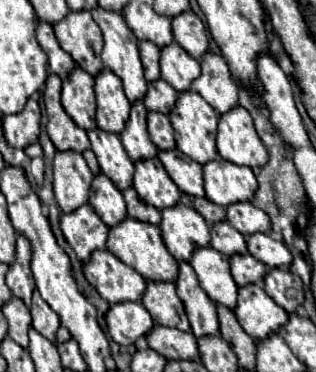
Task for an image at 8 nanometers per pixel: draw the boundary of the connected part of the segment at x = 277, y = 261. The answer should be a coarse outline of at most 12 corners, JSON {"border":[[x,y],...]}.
{"border":[[264,232],[246,236],[248,252],[266,266],[288,268],[292,254]]}

